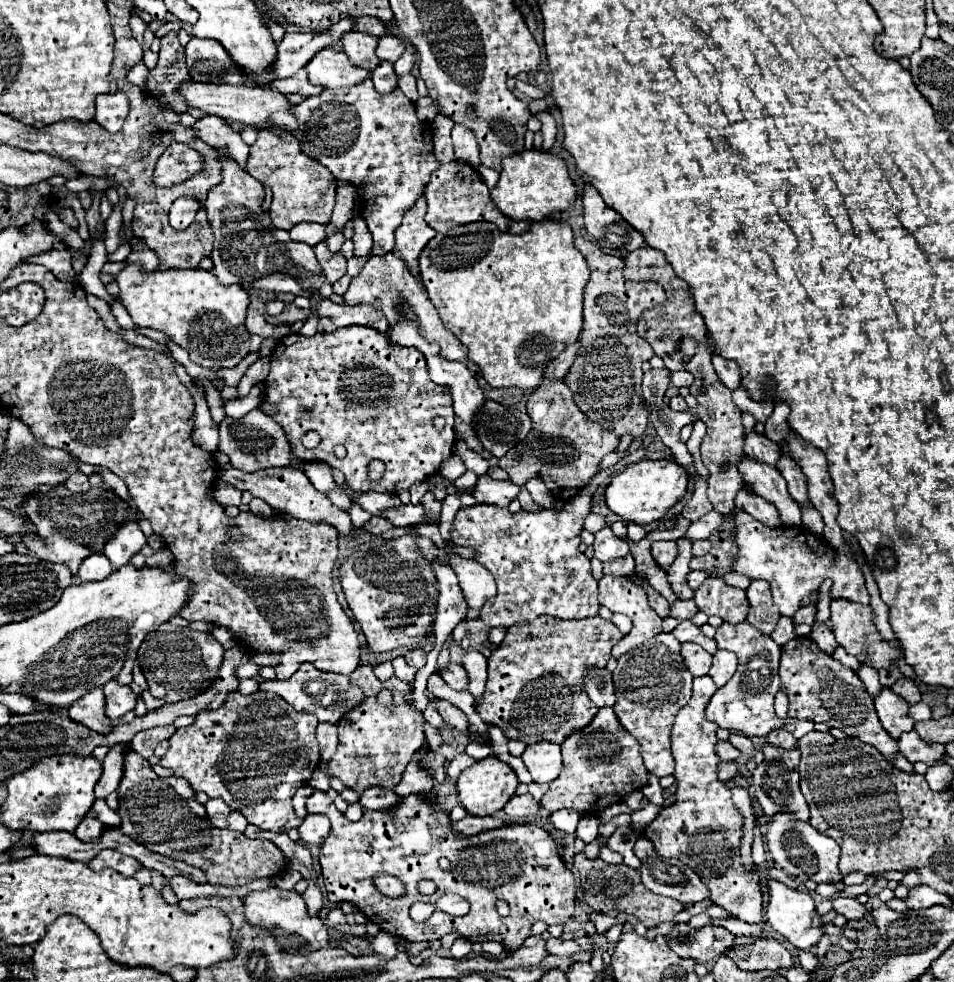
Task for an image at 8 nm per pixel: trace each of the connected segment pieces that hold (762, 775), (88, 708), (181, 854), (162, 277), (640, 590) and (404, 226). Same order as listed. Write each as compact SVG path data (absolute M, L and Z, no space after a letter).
M763 743L763 755L765 759L755 767L753 775L751 775L751 785L755 789L755 799L759 803L759 807L763 809L765 815L777 813L777 811L793 811L797 813L797 817L801 821L809 821L809 807L807 801L803 797L803 793L799 791L799 747L793 749L783 749L771 743Z
M101 689L89 691L83 697L83 701L77 701L77 705L71 705L69 717L103 735L113 729L111 719L105 715L105 697L103 697Z
M133 749L123 753L123 767L123 777L117 789L117 813L121 815L119 829L149 851L199 867L207 875L207 883L223 887L247 885L259 877L275 877L287 867L281 849L271 841L249 839L241 831L213 827L205 815L205 807L195 799L189 781L183 781L181 777L157 777L149 761Z
M123 263L123 269L117 273L117 285L119 285L119 301L125 305L129 311L131 319L139 327L153 327L159 331L165 331L171 341L175 341L179 347L183 347L191 361L217 369L217 367L235 367L243 357L249 353L249 333L245 331L245 313L249 305L249 295L243 291L241 285L221 285L217 277L211 271L205 269L155 269L155 271L145 271L139 263Z
M603 575L599 579L599 603L607 609L611 609L613 613L623 613L633 621L633 629L613 647L611 655L615 659L619 659L623 653L627 653L629 649L641 645L645 639L651 639L653 635L657 635L661 631L661 617L657 617L657 613L653 613L653 609L649 607L647 601L647 591L643 585L631 581L629 577L613 577L613 575Z
M419 197L415 201L415 205L411 209L405 211L403 215L403 223L397 227L395 231L395 249L393 253L401 259L405 259L405 263L409 265L409 271L419 277L417 271L417 257L421 253L421 249L425 247L425 243L435 237L435 231L425 223L425 197Z

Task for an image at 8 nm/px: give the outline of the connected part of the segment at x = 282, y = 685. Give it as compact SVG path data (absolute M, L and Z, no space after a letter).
M303 663L285 681L279 681L279 679L261 681L259 689L261 691L271 691L271 693L283 697L297 711L313 713L319 721L325 721L325 723L337 723L353 705L357 705L357 701L361 701L361 689L351 685L349 677L341 677L337 673L321 673L313 665L309 665L309 663Z

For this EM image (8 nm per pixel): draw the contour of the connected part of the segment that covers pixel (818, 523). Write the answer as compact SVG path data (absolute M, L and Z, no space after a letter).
M803 507L803 525L809 533L821 535L823 533L823 519L815 507Z

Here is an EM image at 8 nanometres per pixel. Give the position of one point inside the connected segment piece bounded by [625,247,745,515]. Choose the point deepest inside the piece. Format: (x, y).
(676, 332)

